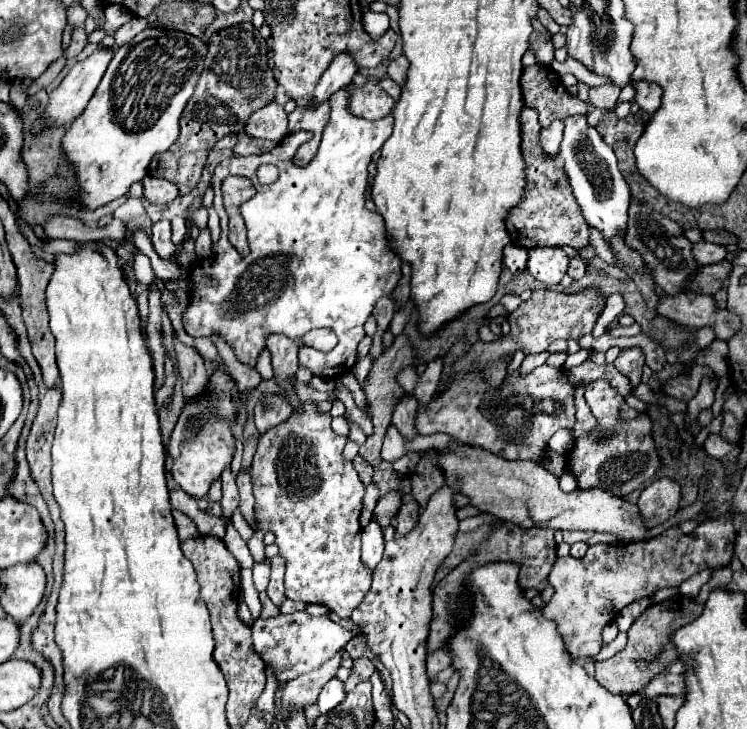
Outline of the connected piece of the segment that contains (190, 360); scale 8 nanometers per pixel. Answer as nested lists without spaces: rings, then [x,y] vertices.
[[[174,335],[174,351],[176,351],[176,369],[182,379],[182,391],[186,399],[198,397],[208,383],[208,369],[204,365],[202,355]]]

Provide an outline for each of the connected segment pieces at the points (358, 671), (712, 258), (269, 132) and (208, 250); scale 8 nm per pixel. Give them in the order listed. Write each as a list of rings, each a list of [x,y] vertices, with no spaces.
[[[366,657],[354,659],[352,675],[346,679],[346,691],[352,691],[352,689],[356,687],[356,683],[360,683],[360,681],[364,681],[364,679],[370,679],[374,671],[376,671],[376,667],[372,665],[370,659],[366,659]]]
[[[700,241],[700,243],[694,243],[694,257],[700,265],[712,265],[712,263],[720,263],[726,259],[728,251],[726,247],[722,245],[716,245],[716,243],[708,243],[708,241]]]
[[[270,103],[252,113],[246,123],[246,133],[260,139],[282,141],[288,135],[288,119],[284,107],[278,103]]]
[[[204,229],[200,233],[200,237],[196,239],[196,257],[198,257],[198,261],[212,257],[212,241],[210,241],[210,231],[208,229]]]

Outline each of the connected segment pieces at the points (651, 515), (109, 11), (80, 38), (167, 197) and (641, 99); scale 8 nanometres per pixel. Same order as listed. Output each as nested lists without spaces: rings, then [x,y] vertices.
[[[670,477],[652,481],[640,493],[638,507],[648,527],[656,527],[668,521],[680,509],[680,483]]]
[[[107,5],[104,9],[106,37],[100,41],[102,47],[114,47],[114,33],[123,24],[129,22],[133,15],[120,5]]]
[[[84,24],[73,29],[70,45],[68,49],[66,49],[66,53],[64,53],[66,59],[76,59],[76,55],[78,55],[78,53],[80,53],[80,51],[87,45],[87,40],[88,36]]]
[[[146,175],[142,183],[144,183],[144,197],[150,203],[170,203],[170,201],[174,201],[180,195],[176,185],[172,185],[170,181],[158,179],[158,177]]]
[[[632,81],[632,87],[636,89],[636,103],[640,105],[640,109],[644,113],[652,115],[660,107],[662,89],[654,83],[648,83],[648,81]]]

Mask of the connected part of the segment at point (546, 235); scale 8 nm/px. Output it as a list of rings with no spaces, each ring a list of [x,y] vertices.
[[[524,107],[520,111],[520,127],[522,127],[522,157],[526,161],[526,187],[520,205],[510,209],[506,217],[506,229],[512,237],[512,243],[520,247],[556,247],[568,245],[574,249],[582,249],[588,245],[588,227],[582,217],[578,217],[578,205],[572,195],[568,177],[564,173],[564,163],[560,157],[554,161],[544,155],[538,145],[538,113],[536,109]]]

